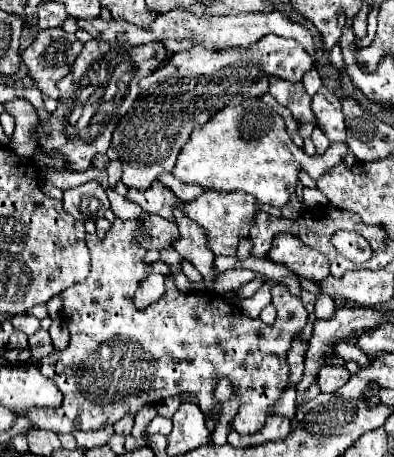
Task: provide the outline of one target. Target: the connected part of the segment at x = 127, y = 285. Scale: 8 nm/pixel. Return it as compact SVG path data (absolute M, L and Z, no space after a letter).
M115 220L105 240L89 234L85 236L85 244L91 254L91 272L85 282L79 282L77 286L67 288L59 294L63 300L63 322L69 322L67 328L71 334L71 342L63 352L53 352L39 361L40 372L53 380L65 398L61 406L35 408L17 414L29 420L29 428L25 428L25 434L27 430L49 430L59 434L103 428L105 424L121 420L127 412L137 414L137 410L149 402L141 398L145 386L173 386L175 394L193 392L201 402L201 410L205 414L215 412L219 418L221 402L213 398L213 390L217 386L217 380L223 376L231 378L231 384L239 388L241 396L241 408L231 420L231 426L241 434L253 434L261 430L265 420L271 416L269 406L281 398L287 386L289 368L285 366L285 354L293 338L307 324L309 312L303 308L301 298L293 296L283 284L273 285L270 289L272 303L278 304L275 304L277 318L271 326L261 320L247 318L235 304L213 292L191 292L189 296L185 296L185 308L173 308L173 312L143 314L133 304L135 290L139 288L139 282L145 274L145 264L141 260L145 256L145 250L137 246L137 242L133 242L133 230L137 230L137 226L137 220Z

